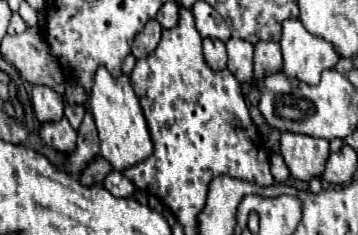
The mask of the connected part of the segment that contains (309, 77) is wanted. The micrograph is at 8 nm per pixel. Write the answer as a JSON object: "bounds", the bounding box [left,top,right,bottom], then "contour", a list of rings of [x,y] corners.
{"bounds":[279,20,339,86],"contour":[[[299,20],[283,22],[283,36],[279,44],[283,52],[283,72],[289,78],[297,78],[311,86],[321,80],[323,70],[333,68],[339,60],[333,46],[307,32]]]}

